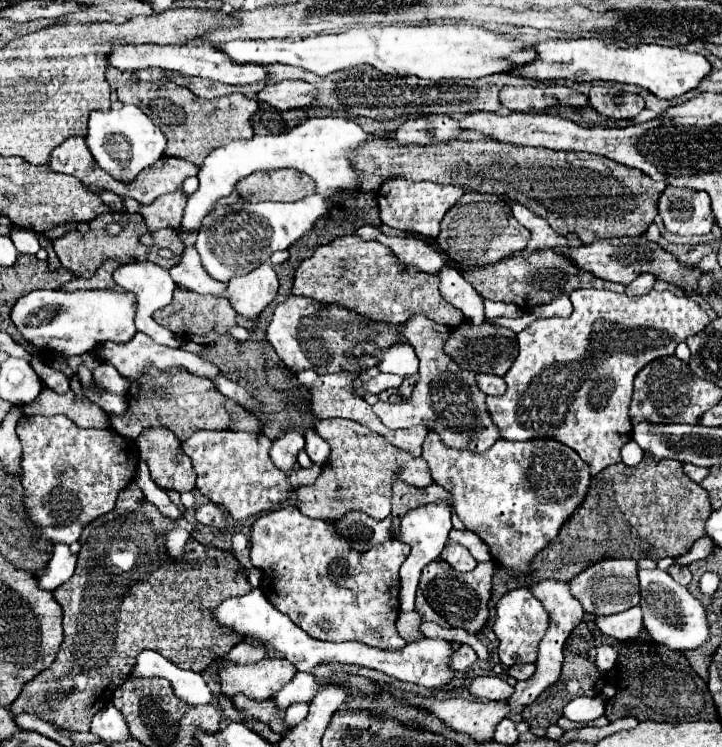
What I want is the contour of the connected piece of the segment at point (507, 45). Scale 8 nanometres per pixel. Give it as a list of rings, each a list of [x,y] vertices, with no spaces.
[[[429,23],[429,25],[393,25],[393,27],[355,27],[337,35],[315,35],[309,39],[235,39],[215,45],[235,63],[271,65],[287,63],[325,77],[335,71],[357,65],[371,65],[387,75],[417,75],[425,79],[465,77],[479,79],[493,73],[505,73],[519,63],[535,59],[531,45],[517,39],[485,31],[471,23]]]

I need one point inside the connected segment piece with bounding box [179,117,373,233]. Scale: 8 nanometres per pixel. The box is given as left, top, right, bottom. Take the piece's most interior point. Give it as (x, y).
(322, 148)

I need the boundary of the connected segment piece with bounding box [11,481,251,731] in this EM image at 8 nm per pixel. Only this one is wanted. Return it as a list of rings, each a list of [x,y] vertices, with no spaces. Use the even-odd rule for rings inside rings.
[[[131,481],[119,493],[115,509],[91,521],[89,527],[83,529],[79,537],[81,551],[75,573],[67,583],[53,591],[55,601],[63,609],[65,639],[61,651],[51,667],[41,671],[23,687],[11,705],[13,715],[25,711],[69,731],[89,731],[91,715],[111,703],[115,687],[123,685],[131,677],[135,659],[141,651],[157,651],[177,667],[201,673],[211,659],[225,655],[233,643],[241,641],[233,631],[227,631],[227,627],[219,627],[211,619],[209,611],[211,603],[219,603],[219,599],[245,595],[251,591],[251,585],[241,573],[241,565],[231,553],[219,551],[215,547],[207,549],[195,539],[189,539],[185,557],[181,561],[171,561],[163,545],[163,533],[171,525],[173,521],[163,517],[153,503],[147,503],[143,491],[135,481]],[[119,555],[125,555],[125,563],[117,563]]]

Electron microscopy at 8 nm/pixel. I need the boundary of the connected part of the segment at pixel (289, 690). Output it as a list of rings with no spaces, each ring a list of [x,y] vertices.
[[[297,673],[295,679],[291,679],[291,683],[287,683],[279,691],[279,695],[275,699],[275,705],[279,707],[279,711],[285,711],[289,705],[299,703],[299,701],[311,703],[321,687],[323,687],[323,679],[319,679],[317,675],[313,675],[313,673]]]

